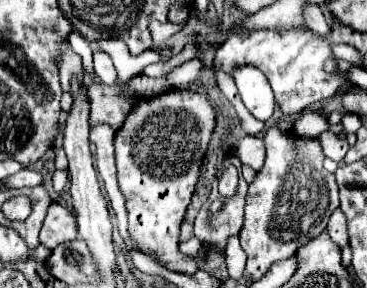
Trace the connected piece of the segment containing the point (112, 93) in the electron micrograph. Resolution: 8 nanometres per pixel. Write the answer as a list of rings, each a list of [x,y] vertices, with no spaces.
[[[132,77],[128,83],[104,85],[100,81],[92,81],[88,85],[90,93],[90,123],[108,123],[114,129],[120,129],[130,111],[142,99],[152,99],[170,91],[170,83],[166,79],[152,77]]]

